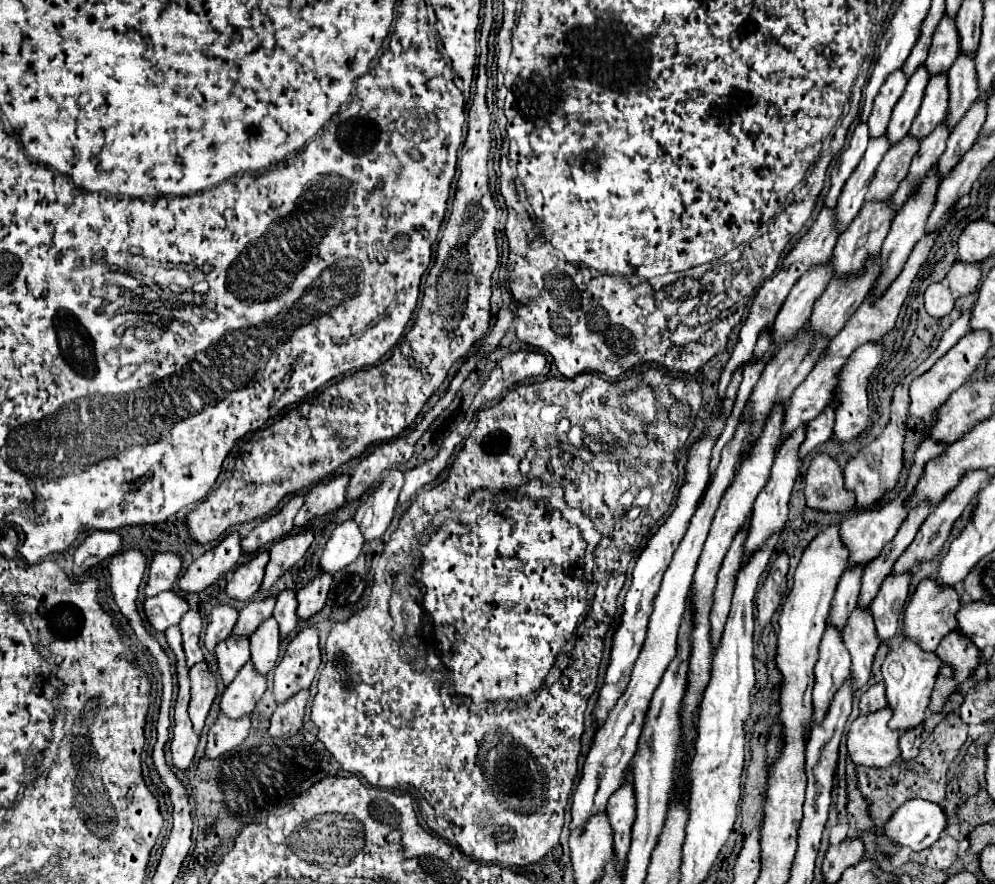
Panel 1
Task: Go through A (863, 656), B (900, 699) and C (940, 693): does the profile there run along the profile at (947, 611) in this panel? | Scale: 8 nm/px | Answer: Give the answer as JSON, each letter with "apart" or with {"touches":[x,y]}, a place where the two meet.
{"A":"apart","B":{"touches":[919,645]},"C":"apart"}

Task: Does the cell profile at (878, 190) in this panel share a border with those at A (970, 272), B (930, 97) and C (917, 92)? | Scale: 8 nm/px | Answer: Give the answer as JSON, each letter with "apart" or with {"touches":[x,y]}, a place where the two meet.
{"A":"apart","B":{"touches":[914,136]},"C":{"touches":[899,140]}}

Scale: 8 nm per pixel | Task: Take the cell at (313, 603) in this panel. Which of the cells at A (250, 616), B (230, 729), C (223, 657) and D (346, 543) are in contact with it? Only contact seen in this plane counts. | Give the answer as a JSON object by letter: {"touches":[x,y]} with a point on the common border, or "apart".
{"A":"apart","B":"apart","C":"apart","D":{"touches":[326,572]}}

